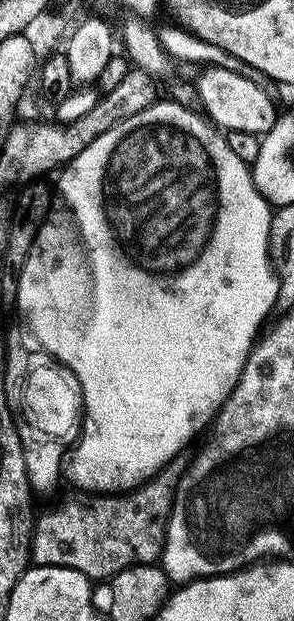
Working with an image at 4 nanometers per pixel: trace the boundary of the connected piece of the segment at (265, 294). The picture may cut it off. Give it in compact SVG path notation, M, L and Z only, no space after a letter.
M158 99L144 111L140 111L120 123L116 123L116 127L112 127L112 131L104 131L104 135L100 135L100 139L92 139L92 143L88 143L88 147L84 147L84 151L80 151L80 155L76 155L76 159L72 159L57 174L57 177L59 177L56 193L57 196L58 193L62 196L62 205L66 209L55 208L51 212L49 218L42 224L40 231L36 235L36 243L32 243L32 251L28 251L28 259L17 270L18 309L22 312L22 317L26 320L26 325L30 328L31 335L42 344L39 346L49 353L51 357L55 357L57 361L67 365L76 375L76 379L80 379L84 417L88 422L88 429L90 425L90 433L83 432L76 444L71 448L64 462L64 477L67 482L70 480L76 488L83 489L81 491L83 494L117 495L119 493L129 493L131 489L137 489L139 486L146 484L151 477L156 476L158 471L166 466L167 461L171 461L173 457L183 452L187 448L186 444L206 424L209 426L217 418L218 414L222 412L223 403L232 395L236 383L242 378L242 372L246 366L247 359L250 357L250 351L254 348L260 334L263 332L262 324L265 323L266 316L270 312L275 312L278 304L278 277L274 273L274 268L270 265L270 218L272 216L272 207L264 199L264 195L260 195L260 191L256 191L256 183L252 179L250 170L251 166L244 164L234 154L232 147L228 147L226 133L219 129L217 125L207 120L203 114L188 111L187 107L182 107L176 100L167 99L167 101L162 101L162 99Z

